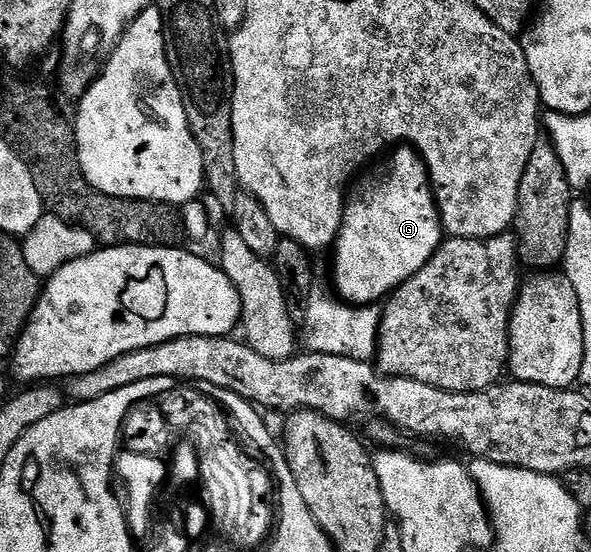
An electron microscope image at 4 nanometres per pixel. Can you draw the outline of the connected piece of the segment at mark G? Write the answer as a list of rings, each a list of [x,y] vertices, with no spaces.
[[[396,146],[383,161],[376,171],[368,170],[350,188],[343,224],[333,244],[334,294],[357,307],[386,300],[438,253],[445,238],[427,167],[415,148]]]

